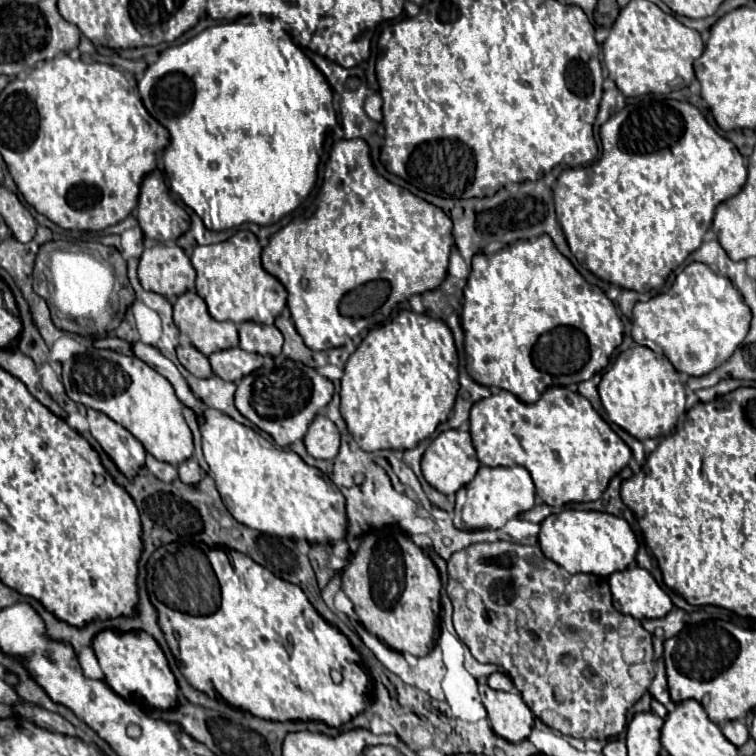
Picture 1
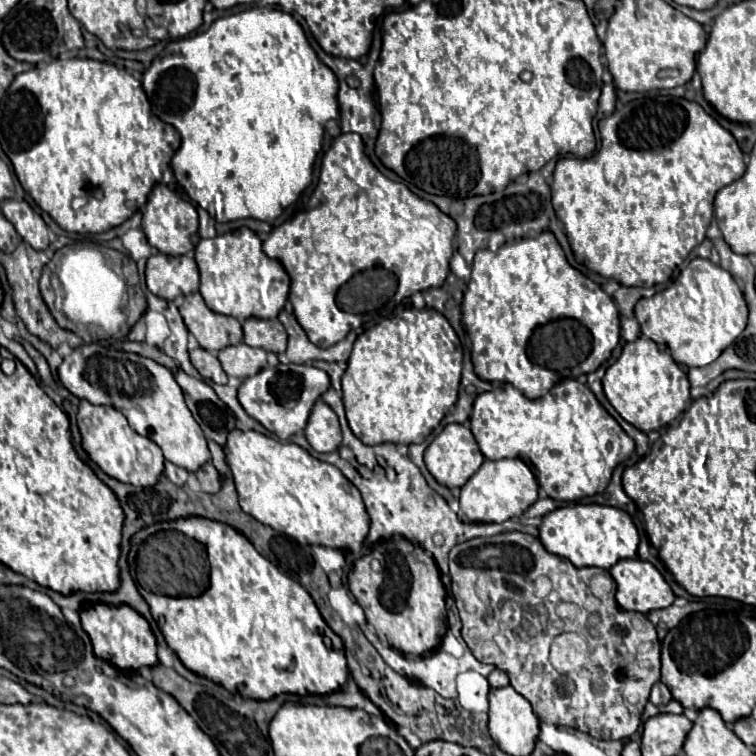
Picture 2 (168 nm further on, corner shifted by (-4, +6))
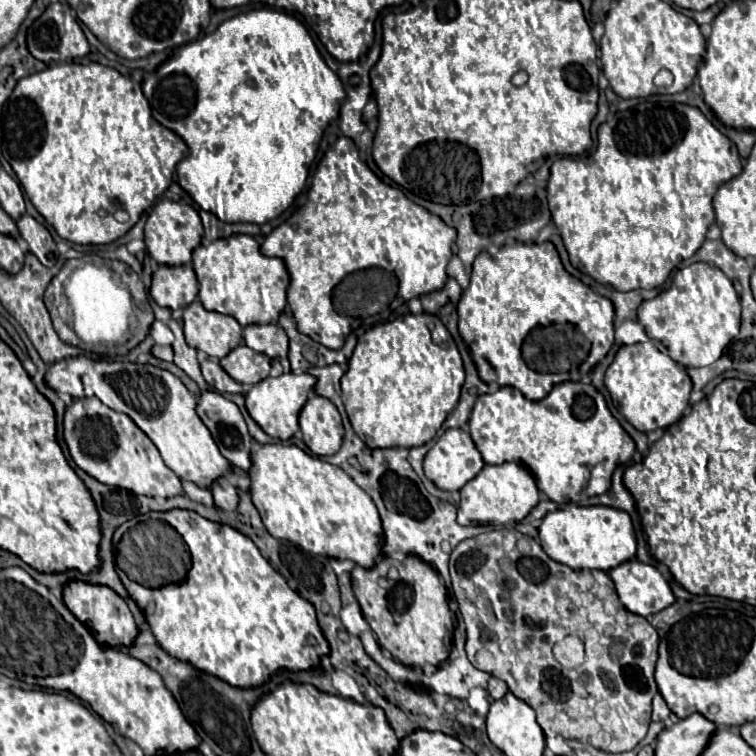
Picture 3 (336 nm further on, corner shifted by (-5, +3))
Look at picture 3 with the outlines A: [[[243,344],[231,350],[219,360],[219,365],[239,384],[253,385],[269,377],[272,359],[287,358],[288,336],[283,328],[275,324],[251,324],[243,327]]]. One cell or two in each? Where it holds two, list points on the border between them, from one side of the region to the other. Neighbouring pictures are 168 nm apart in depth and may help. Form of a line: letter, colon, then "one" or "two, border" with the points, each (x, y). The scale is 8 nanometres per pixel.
A: two, border (243, 344), (265, 354), (271, 359)

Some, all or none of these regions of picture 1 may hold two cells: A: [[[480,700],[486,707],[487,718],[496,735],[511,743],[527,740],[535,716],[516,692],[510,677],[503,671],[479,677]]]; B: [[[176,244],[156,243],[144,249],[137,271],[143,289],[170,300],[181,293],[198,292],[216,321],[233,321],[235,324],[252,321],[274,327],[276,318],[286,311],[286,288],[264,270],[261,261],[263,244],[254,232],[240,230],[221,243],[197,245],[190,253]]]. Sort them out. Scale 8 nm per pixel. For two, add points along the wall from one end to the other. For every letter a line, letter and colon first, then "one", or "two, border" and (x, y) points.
A: two, border (487, 677), (487, 682), (493, 688), (515, 691)
B: two, border (190, 253), (191, 265), (196, 274), (194, 279), (195, 291)

